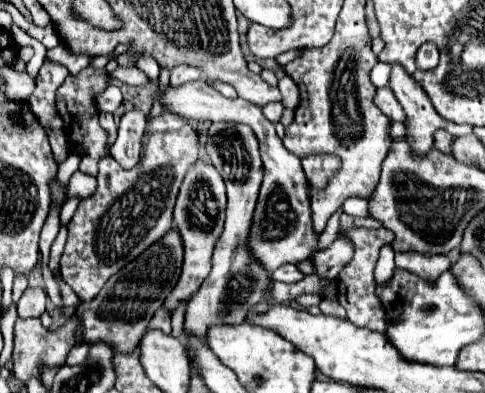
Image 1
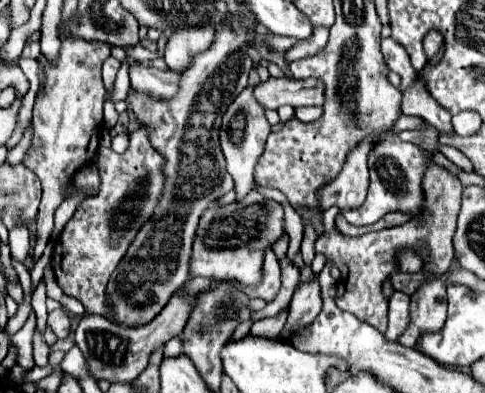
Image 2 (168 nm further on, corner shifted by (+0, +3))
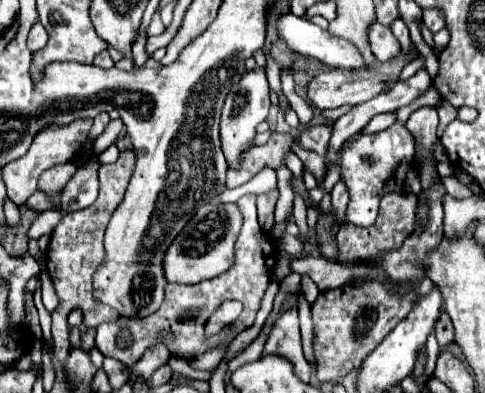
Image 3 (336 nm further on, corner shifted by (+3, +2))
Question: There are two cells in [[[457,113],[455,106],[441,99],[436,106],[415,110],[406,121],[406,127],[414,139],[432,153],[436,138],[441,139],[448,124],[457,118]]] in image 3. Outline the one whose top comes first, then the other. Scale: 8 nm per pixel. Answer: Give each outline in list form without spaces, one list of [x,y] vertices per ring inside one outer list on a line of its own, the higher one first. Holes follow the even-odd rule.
[[[443,99],[436,104],[436,108],[438,110],[438,127],[436,136],[441,139],[448,124],[457,118],[458,109],[449,102],[443,101]]]
[[[436,106],[421,107],[408,118],[406,127],[420,145],[429,153],[433,152],[438,127],[438,110]]]

